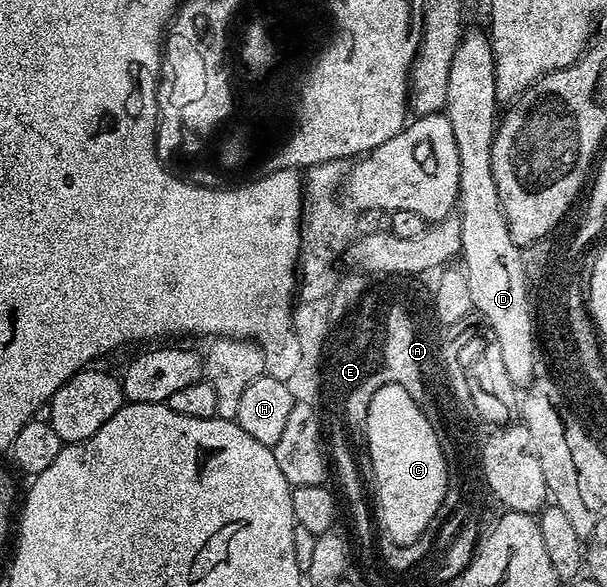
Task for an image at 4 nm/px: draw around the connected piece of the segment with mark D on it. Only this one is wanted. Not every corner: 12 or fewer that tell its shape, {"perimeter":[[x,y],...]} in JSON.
{"perimeter":[[466,30],[444,114],[459,149],[460,258],[499,345],[530,343],[523,251],[491,169],[493,50]]}

